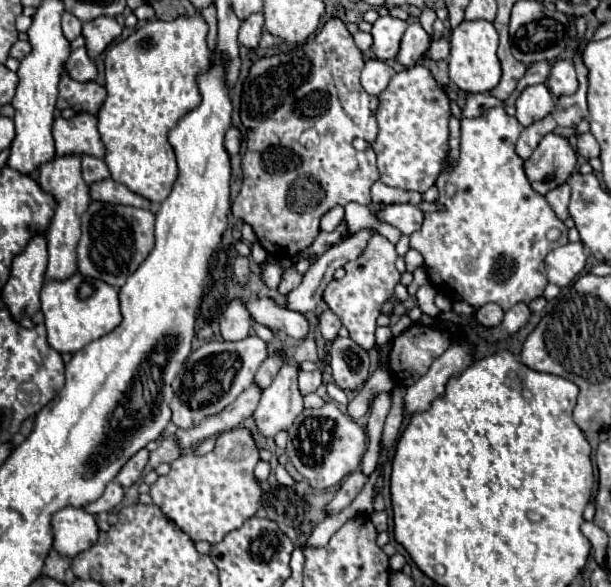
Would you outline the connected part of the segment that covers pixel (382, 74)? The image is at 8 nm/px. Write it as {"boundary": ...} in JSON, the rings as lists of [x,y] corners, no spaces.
{"boundary":[[[373,58],[373,60],[365,62],[365,68],[361,72],[361,84],[369,94],[377,96],[387,88],[393,74],[395,74],[395,70],[389,64],[385,64],[383,60]]]}

